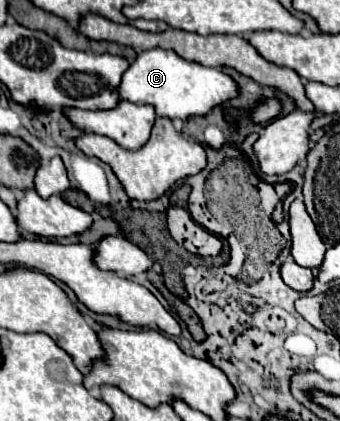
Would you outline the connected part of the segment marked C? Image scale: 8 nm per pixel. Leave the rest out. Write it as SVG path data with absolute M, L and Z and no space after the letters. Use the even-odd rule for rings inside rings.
M149 49L139 53L131 67L123 73L119 93L125 101L153 105L159 117L187 121L189 117L205 117L213 107L239 97L239 85L217 67L187 61L175 51Z

